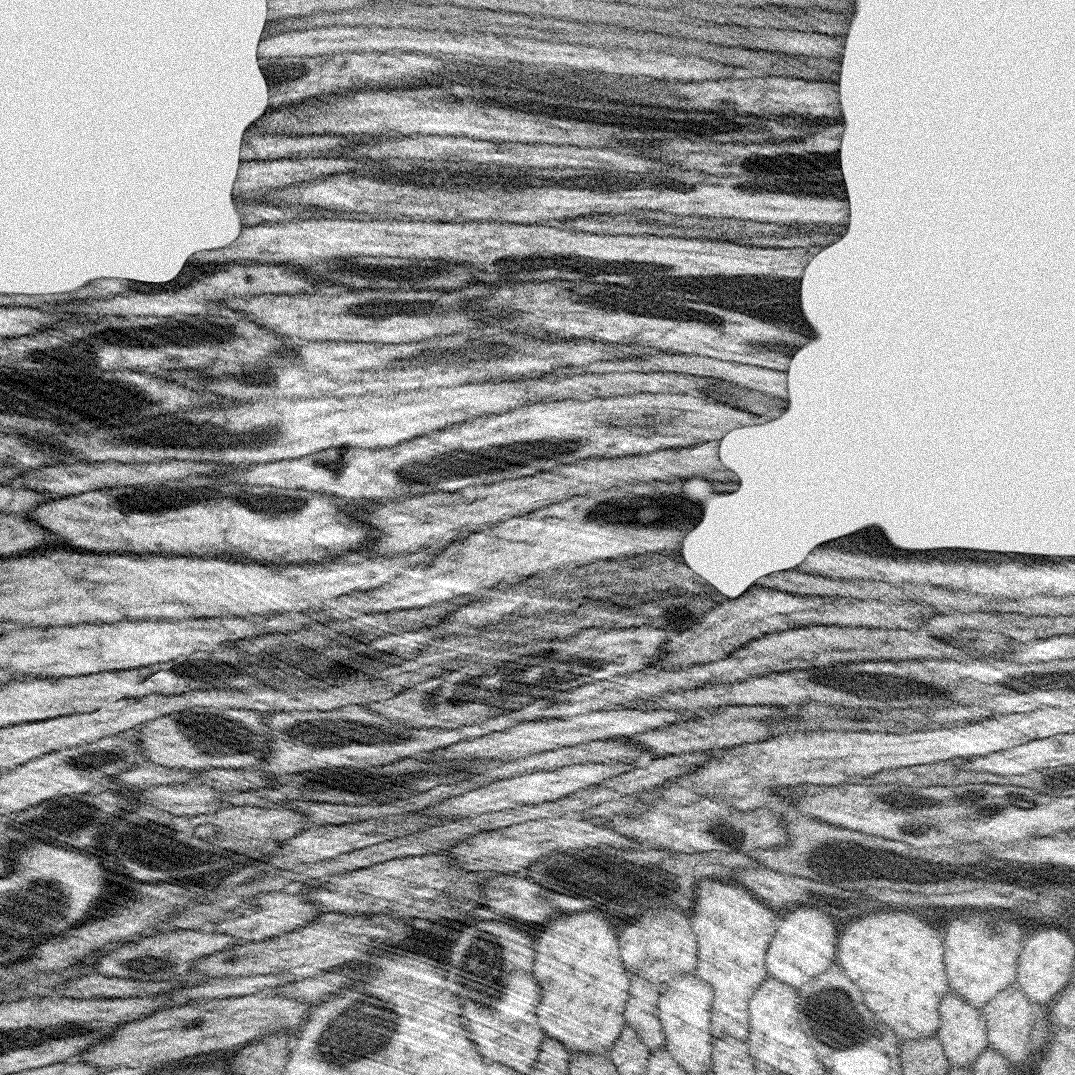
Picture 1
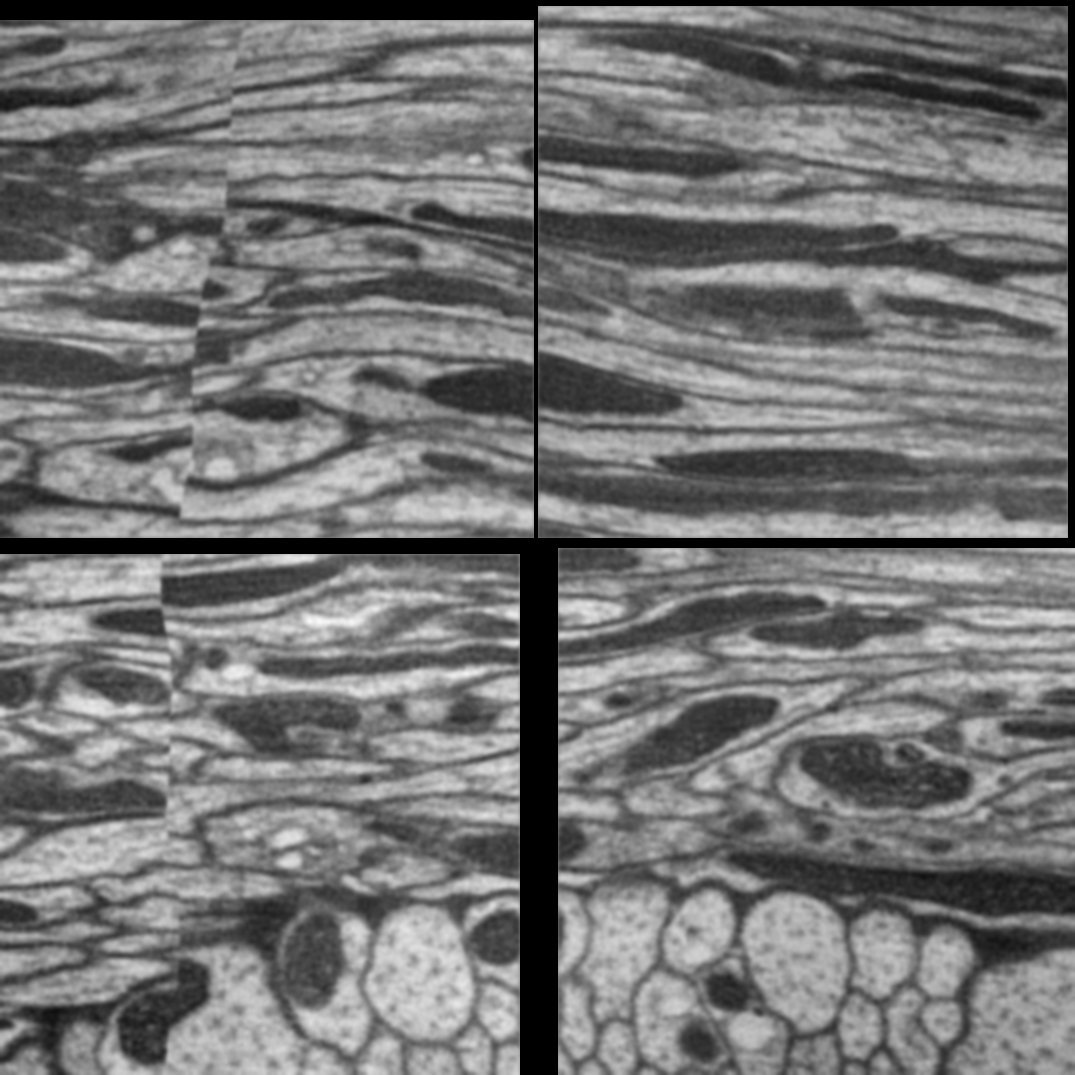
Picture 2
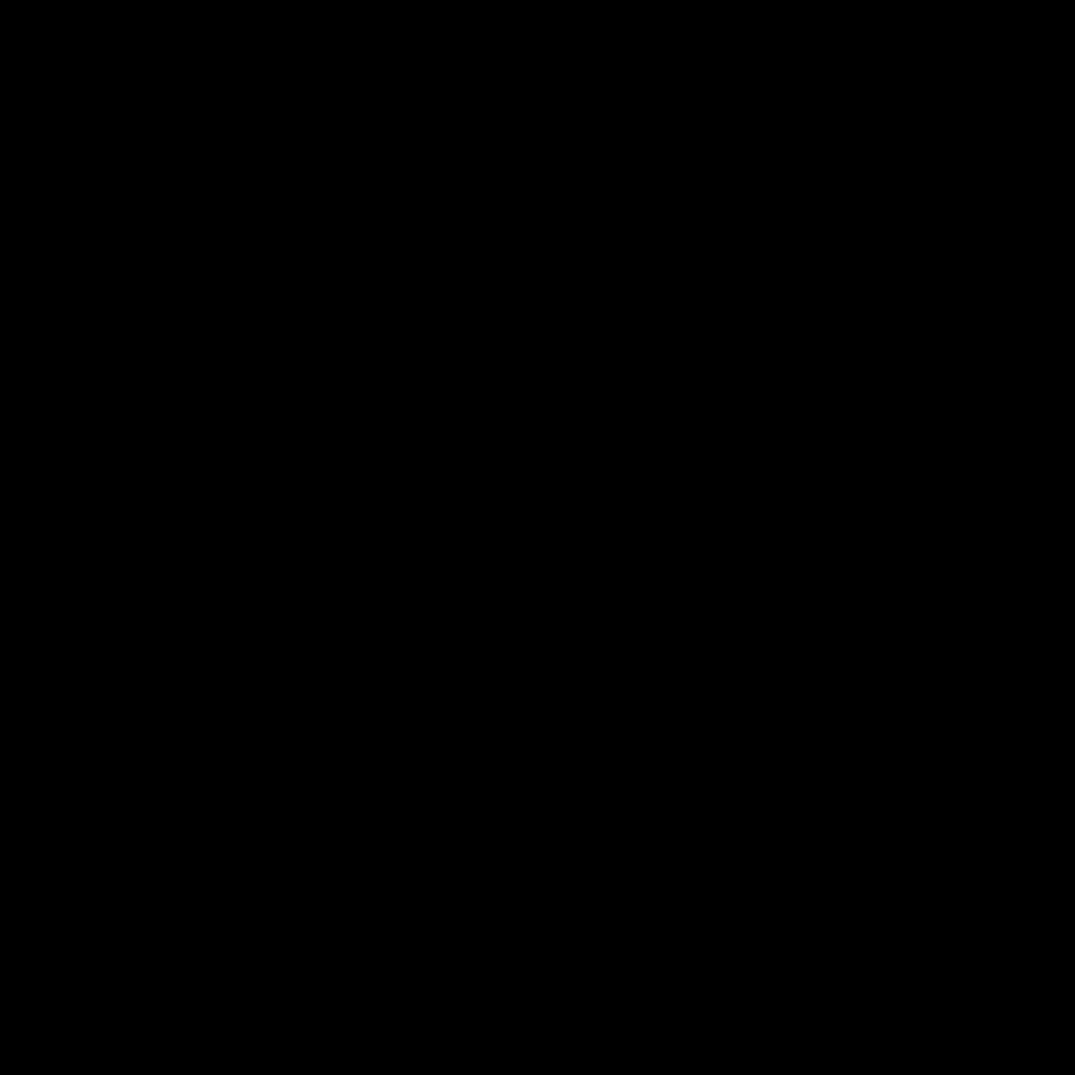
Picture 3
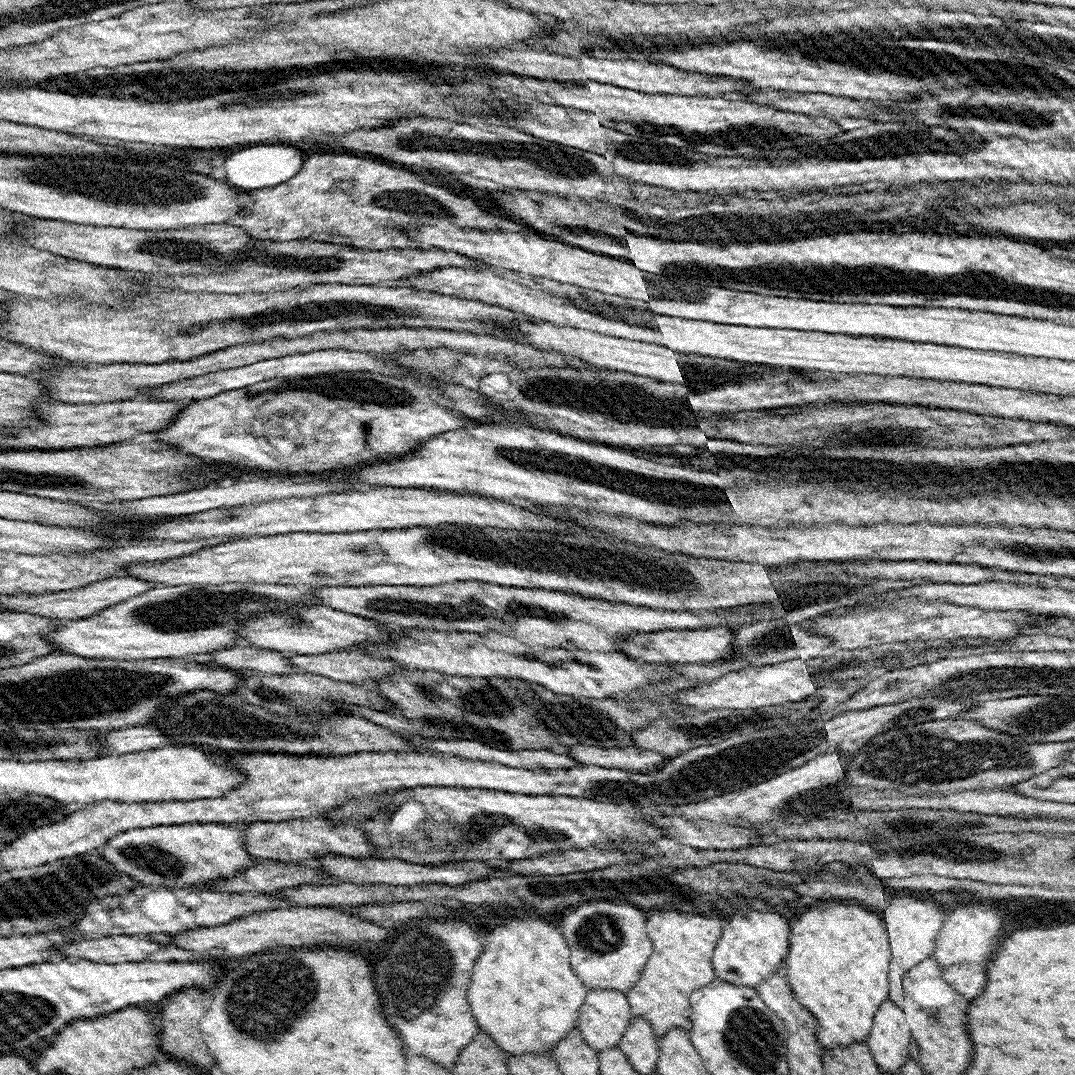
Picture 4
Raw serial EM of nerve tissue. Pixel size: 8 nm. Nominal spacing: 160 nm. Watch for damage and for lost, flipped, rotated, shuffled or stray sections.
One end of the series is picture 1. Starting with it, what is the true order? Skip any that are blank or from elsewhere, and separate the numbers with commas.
1, 2, 4

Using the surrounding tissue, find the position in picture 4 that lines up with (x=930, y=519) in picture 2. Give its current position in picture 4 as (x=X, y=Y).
(x=1044, y=503)

